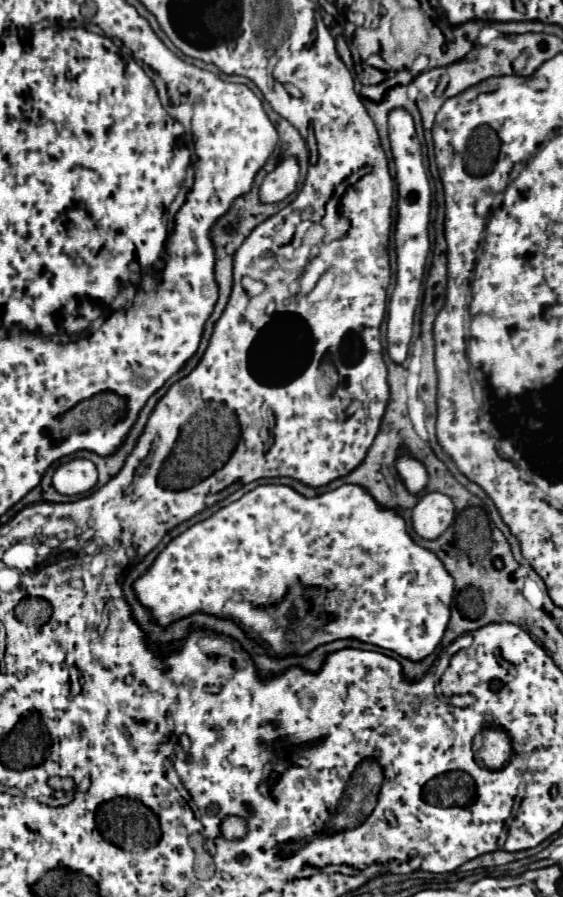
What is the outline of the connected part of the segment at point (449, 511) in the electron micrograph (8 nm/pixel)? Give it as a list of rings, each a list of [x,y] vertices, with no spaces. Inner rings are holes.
[[[440,492],[424,494],[412,510],[412,526],[422,538],[438,538],[454,520],[454,504]]]

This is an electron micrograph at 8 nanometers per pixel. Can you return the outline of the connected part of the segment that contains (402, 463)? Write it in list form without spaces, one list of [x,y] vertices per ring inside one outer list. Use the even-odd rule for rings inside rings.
[[[398,458],[396,460],[396,470],[398,470],[400,478],[404,480],[406,488],[412,494],[418,494],[418,492],[424,490],[426,482],[428,482],[428,476],[426,476],[424,466],[418,460],[414,460],[414,458]]]

